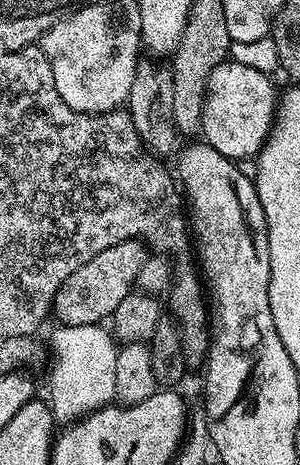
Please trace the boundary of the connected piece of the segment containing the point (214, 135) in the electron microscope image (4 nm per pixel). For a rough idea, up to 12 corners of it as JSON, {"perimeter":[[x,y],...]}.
{"perimeter":[[225,59],[210,72],[203,141],[259,155],[276,114],[271,75]]}

